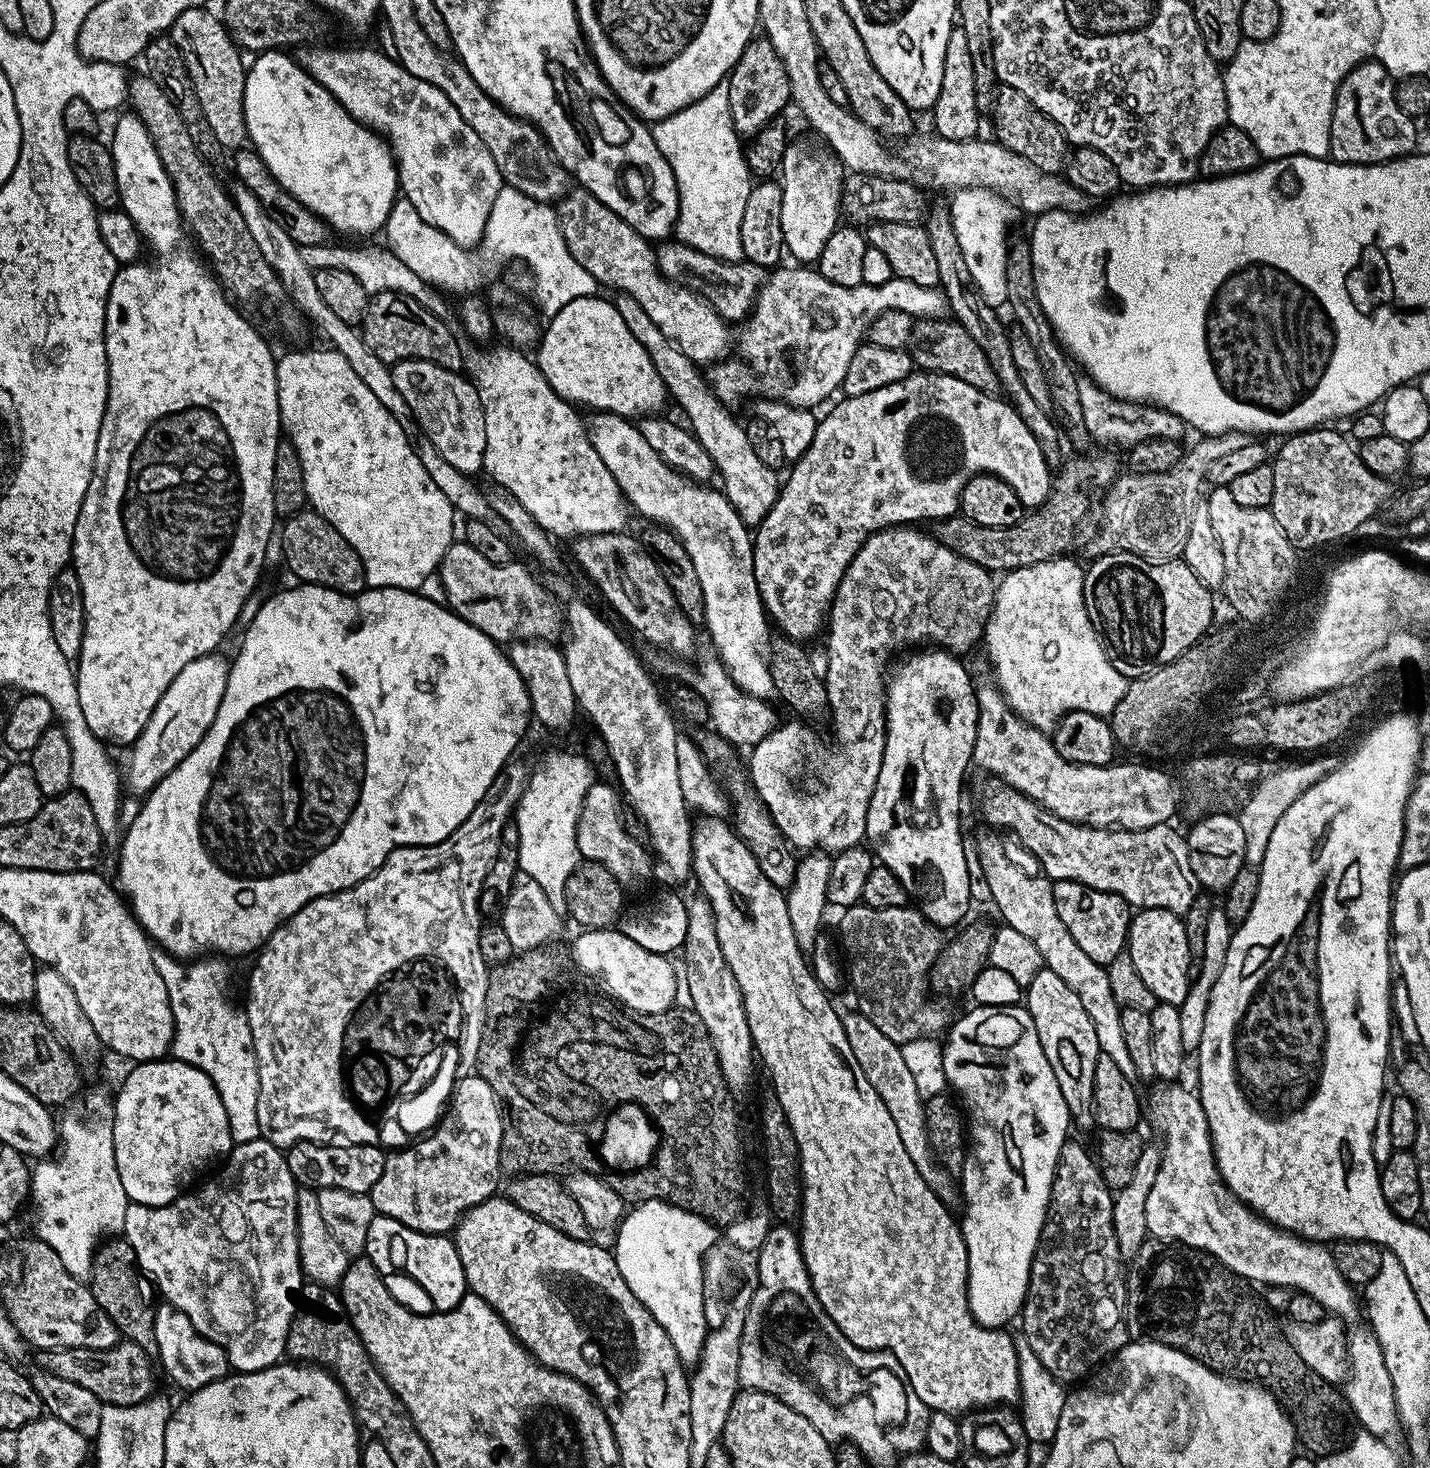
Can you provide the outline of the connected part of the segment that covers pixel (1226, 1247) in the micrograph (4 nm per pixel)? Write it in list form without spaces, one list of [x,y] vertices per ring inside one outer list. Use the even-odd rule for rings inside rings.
[[[1160,1082],[1157,1085],[1146,1096],[1146,1120],[1164,1135],[1158,1179],[1150,1190],[1150,1198],[1146,1198],[1149,1237],[1209,1252],[1241,1281],[1277,1284],[1280,1288],[1304,1292],[1314,1298],[1314,1302],[1322,1302],[1325,1313],[1351,1326],[1346,1332],[1350,1371],[1342,1391],[1355,1423],[1357,1420],[1359,1427],[1374,1434],[1376,1439],[1392,1442],[1402,1432],[1402,1425],[1396,1409],[1390,1370],[1386,1370],[1382,1346],[1378,1346],[1371,1327],[1356,1324],[1362,1320],[1362,1308],[1357,1293],[1356,1296],[1352,1293],[1355,1292],[1353,1285],[1348,1284],[1338,1271],[1331,1247],[1324,1242],[1304,1240],[1284,1228],[1276,1228],[1247,1208],[1228,1189],[1218,1170],[1206,1110],[1202,1110],[1199,1095],[1193,1089],[1191,1092],[1183,1088],[1180,1082]]]

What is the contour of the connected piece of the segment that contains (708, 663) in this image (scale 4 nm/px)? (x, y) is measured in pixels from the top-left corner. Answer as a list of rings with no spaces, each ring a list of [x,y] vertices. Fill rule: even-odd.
[[[709,654],[708,657],[701,660],[698,671],[686,668],[682,664],[685,663],[668,656],[662,656],[662,659],[658,662],[658,668],[668,676],[678,676],[677,679],[697,690],[698,694],[706,699],[711,727],[724,740],[730,741],[737,748],[743,748],[743,746],[753,748],[777,727],[778,719],[776,720],[775,710],[768,704],[770,702],[759,697],[750,696],[737,687],[719,657]]]

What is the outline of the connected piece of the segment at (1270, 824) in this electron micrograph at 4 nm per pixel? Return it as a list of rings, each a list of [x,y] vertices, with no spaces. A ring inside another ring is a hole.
[[[1308,758],[1305,764],[1292,764],[1289,768],[1280,768],[1277,772],[1272,772],[1263,777],[1251,789],[1250,795],[1238,809],[1242,834],[1246,834],[1246,854],[1244,855],[1245,865],[1259,866],[1262,858],[1266,858],[1266,846],[1270,842],[1270,834],[1274,834],[1274,826],[1278,826],[1278,818],[1290,810],[1290,806],[1295,802],[1305,790],[1316,784],[1326,775],[1326,767],[1320,760]]]

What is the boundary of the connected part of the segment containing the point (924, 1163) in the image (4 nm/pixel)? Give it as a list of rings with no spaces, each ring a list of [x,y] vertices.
[[[858,1010],[844,1012],[842,1016],[844,1029],[846,1030],[846,1042],[850,1042],[850,1050],[854,1050],[854,1058],[858,1058],[858,1066],[862,1066],[862,1074],[866,1074],[866,1082],[874,1086],[878,1098],[890,1110],[890,1118],[894,1118],[894,1126],[898,1130],[898,1138],[902,1138],[902,1146],[906,1154],[910,1154],[910,1162],[913,1162],[918,1174],[923,1181],[930,1186],[930,1190],[938,1194],[938,1198],[949,1208],[954,1208],[961,1203],[962,1196],[957,1183],[950,1178],[951,1173],[944,1166],[934,1161],[932,1143],[928,1137],[926,1118],[924,1117],[925,1097],[918,1094],[918,1086],[902,1058],[902,1050],[899,1044],[890,1042],[870,1018],[866,1018]]]

